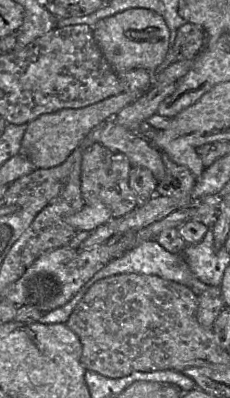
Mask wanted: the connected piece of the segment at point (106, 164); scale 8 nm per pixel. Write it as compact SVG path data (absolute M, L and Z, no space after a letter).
M90 144L83 152L81 163L81 195L85 205L102 203L111 211L112 218L129 214L139 206L138 199L129 186L132 165L127 159L101 145Z

